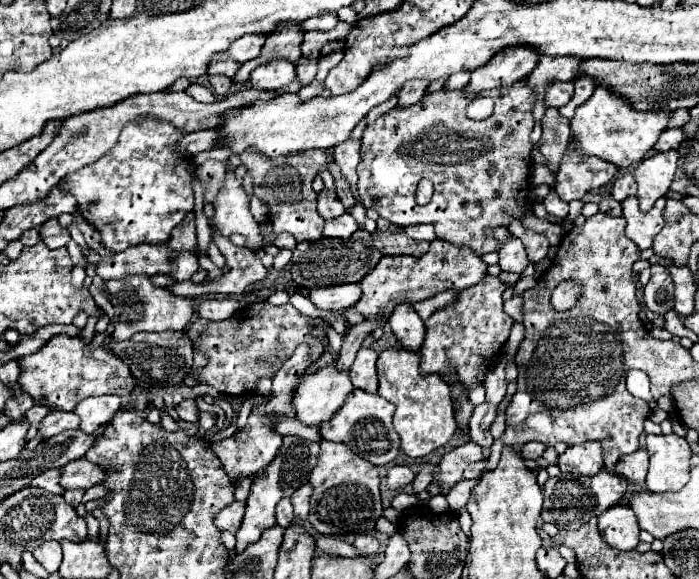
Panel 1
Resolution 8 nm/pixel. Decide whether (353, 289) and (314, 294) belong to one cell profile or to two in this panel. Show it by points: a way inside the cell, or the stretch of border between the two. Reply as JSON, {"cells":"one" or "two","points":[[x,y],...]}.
{"cells":"one","points":[[333,299]]}

